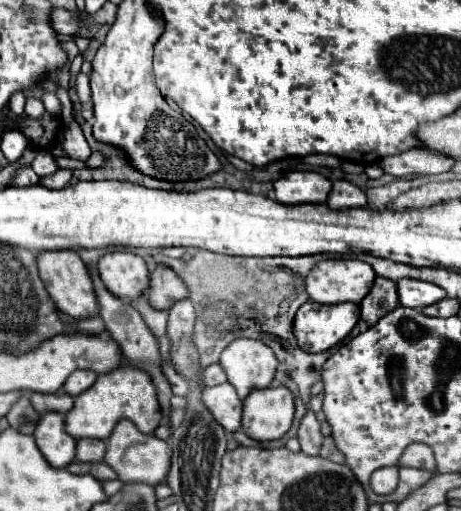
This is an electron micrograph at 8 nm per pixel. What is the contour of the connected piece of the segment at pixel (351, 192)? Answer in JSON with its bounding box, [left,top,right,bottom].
[328,180,366,210]

